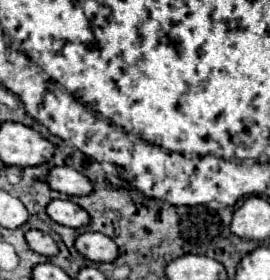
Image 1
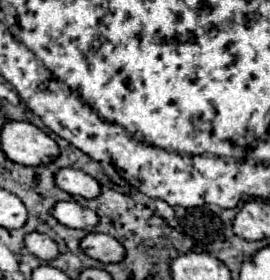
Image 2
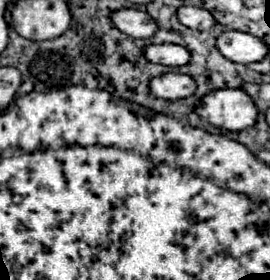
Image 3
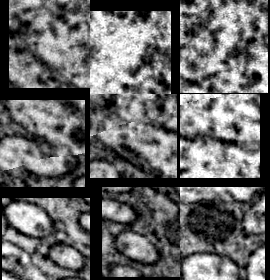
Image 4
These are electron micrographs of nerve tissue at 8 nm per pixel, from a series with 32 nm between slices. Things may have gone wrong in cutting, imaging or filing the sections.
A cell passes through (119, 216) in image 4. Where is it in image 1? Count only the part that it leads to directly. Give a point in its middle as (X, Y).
(67, 213)

